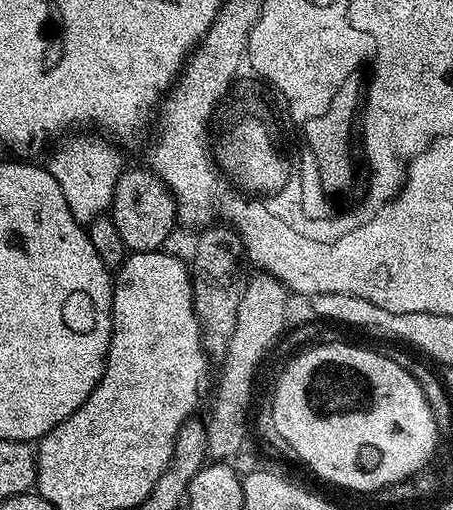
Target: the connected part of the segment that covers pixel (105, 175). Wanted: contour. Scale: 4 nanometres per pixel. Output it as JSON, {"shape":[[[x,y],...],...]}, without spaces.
{"shape":[[[83,134],[67,138],[72,140],[65,141],[52,154],[51,161],[46,161],[45,166],[53,174],[53,178],[57,178],[57,186],[61,186],[61,194],[65,194],[69,210],[73,210],[73,218],[77,218],[80,224],[86,226],[110,209],[115,183],[119,173],[124,171],[125,163],[123,164],[118,150],[114,148],[116,145],[110,139],[99,134],[79,135]]]}

